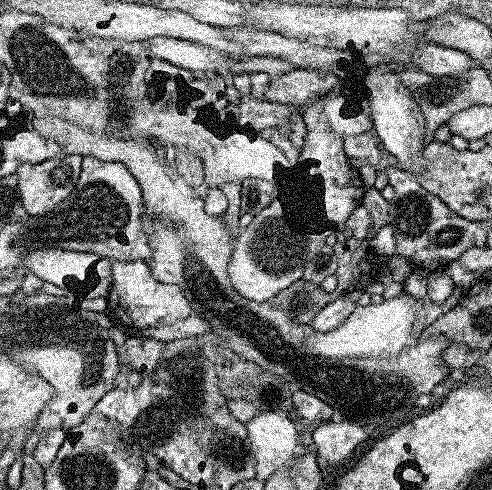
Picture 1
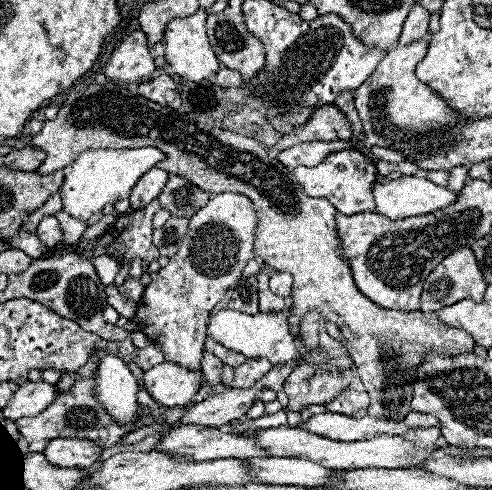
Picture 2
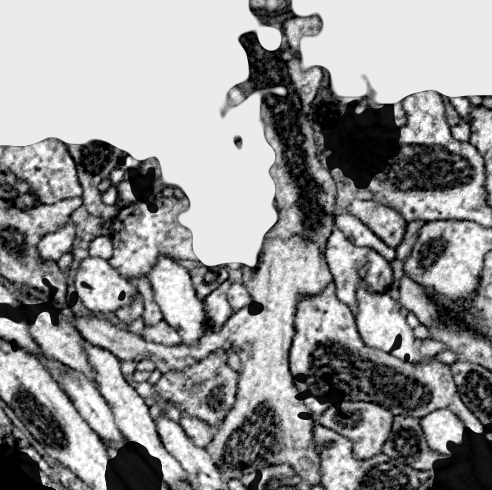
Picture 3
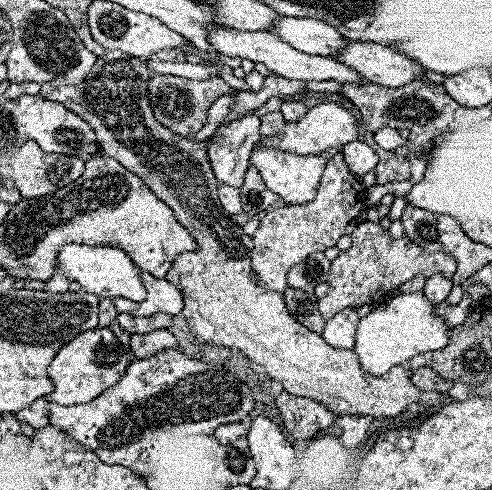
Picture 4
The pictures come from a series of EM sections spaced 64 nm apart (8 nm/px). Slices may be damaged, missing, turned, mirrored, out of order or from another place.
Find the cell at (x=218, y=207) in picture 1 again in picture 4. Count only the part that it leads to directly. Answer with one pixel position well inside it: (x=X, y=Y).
(x=230, y=198)

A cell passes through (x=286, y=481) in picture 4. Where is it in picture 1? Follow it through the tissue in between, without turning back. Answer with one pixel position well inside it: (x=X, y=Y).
(x=273, y=437)

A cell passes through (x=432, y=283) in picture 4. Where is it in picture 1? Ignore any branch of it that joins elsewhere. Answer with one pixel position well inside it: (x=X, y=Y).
(x=441, y=287)

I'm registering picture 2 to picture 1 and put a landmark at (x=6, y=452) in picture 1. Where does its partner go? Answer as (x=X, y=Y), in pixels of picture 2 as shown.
(x=457, y=8)

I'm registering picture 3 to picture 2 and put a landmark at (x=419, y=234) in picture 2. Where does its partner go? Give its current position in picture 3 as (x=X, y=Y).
(x=370, y=367)

